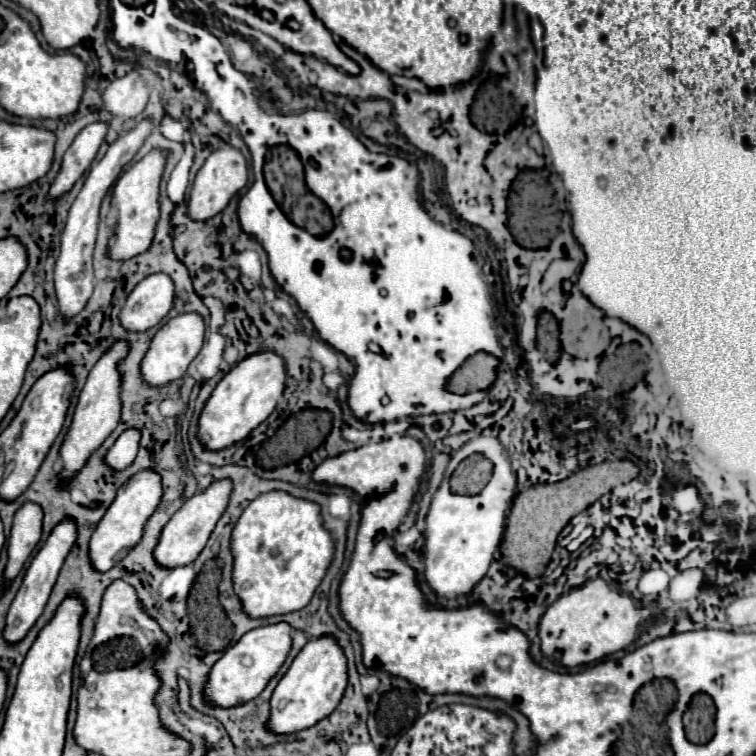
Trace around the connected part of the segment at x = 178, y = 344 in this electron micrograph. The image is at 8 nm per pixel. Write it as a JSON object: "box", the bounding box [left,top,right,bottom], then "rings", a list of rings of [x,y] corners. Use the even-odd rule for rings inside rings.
{"box":[140,313,204,387],"rings":[[[184,313],[184,315],[170,319],[152,337],[150,347],[140,363],[140,373],[142,373],[144,383],[150,387],[162,387],[162,385],[168,385],[170,381],[182,379],[188,365],[192,363],[192,359],[200,353],[202,343],[204,343],[204,321],[200,315]]]}

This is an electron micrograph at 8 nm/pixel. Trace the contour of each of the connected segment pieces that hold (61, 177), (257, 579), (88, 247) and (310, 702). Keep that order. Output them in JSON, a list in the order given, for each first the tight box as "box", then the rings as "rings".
[{"box":[48,123,108,201],"rings":[[[92,123],[80,131],[80,135],[64,153],[62,169],[58,171],[56,179],[48,189],[50,201],[58,201],[62,195],[66,195],[74,187],[74,183],[88,171],[98,153],[100,143],[104,141],[106,129],[108,129],[106,123]]]},{"box":[230,491,334,617],"rings":[[[284,491],[254,499],[236,521],[230,537],[234,557],[232,585],[242,611],[252,617],[294,613],[306,607],[334,557],[332,535],[324,529],[320,507]]]},{"box":[54,121,152,323],"rings":[[[140,121],[130,133],[126,133],[116,143],[112,143],[108,153],[104,155],[104,159],[98,161],[96,165],[92,165],[92,169],[86,177],[86,183],[84,183],[82,191],[78,193],[78,197],[76,197],[76,201],[74,201],[70,213],[68,213],[68,221],[66,221],[66,227],[62,231],[62,241],[60,241],[62,243],[60,257],[58,257],[56,267],[54,267],[56,297],[58,297],[60,315],[62,315],[64,323],[70,323],[86,307],[88,299],[92,297],[92,289],[94,289],[92,249],[94,249],[94,241],[96,241],[100,203],[102,203],[106,191],[114,185],[118,175],[122,173],[124,165],[128,165],[130,159],[136,155],[136,151],[142,147],[142,143],[144,143],[144,139],[150,131],[152,131],[152,123],[150,121]]]},{"box":[266,635,346,735],"rings":[[[324,635],[320,639],[308,641],[308,645],[292,661],[290,669],[280,679],[270,697],[270,719],[266,723],[266,729],[276,735],[290,735],[304,731],[328,717],[346,691],[346,671],[346,657],[332,637]]]}]

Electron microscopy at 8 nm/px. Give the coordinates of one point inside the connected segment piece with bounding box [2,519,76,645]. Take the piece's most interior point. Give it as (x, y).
(28, 605)

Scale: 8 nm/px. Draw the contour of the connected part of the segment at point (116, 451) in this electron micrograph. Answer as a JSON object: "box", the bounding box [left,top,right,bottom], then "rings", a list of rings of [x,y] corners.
{"box":[106,429,140,471],"rings":[[[128,429],[126,433],[122,433],[118,437],[118,441],[112,445],[112,449],[106,455],[106,463],[110,467],[114,467],[116,471],[126,469],[138,453],[138,441],[140,441],[140,433],[136,429]]]}

